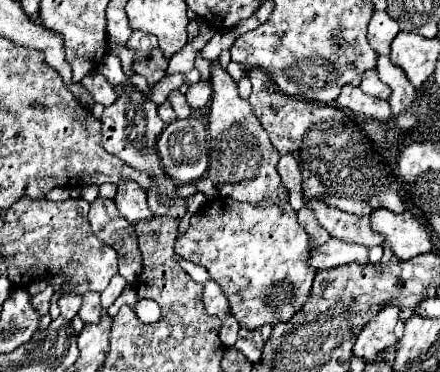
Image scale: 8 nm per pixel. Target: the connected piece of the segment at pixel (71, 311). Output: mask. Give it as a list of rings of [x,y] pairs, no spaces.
[[[63,295],[63,297],[59,299],[61,315],[63,315],[67,321],[71,321],[71,319],[77,315],[79,307],[81,307],[81,295]]]

